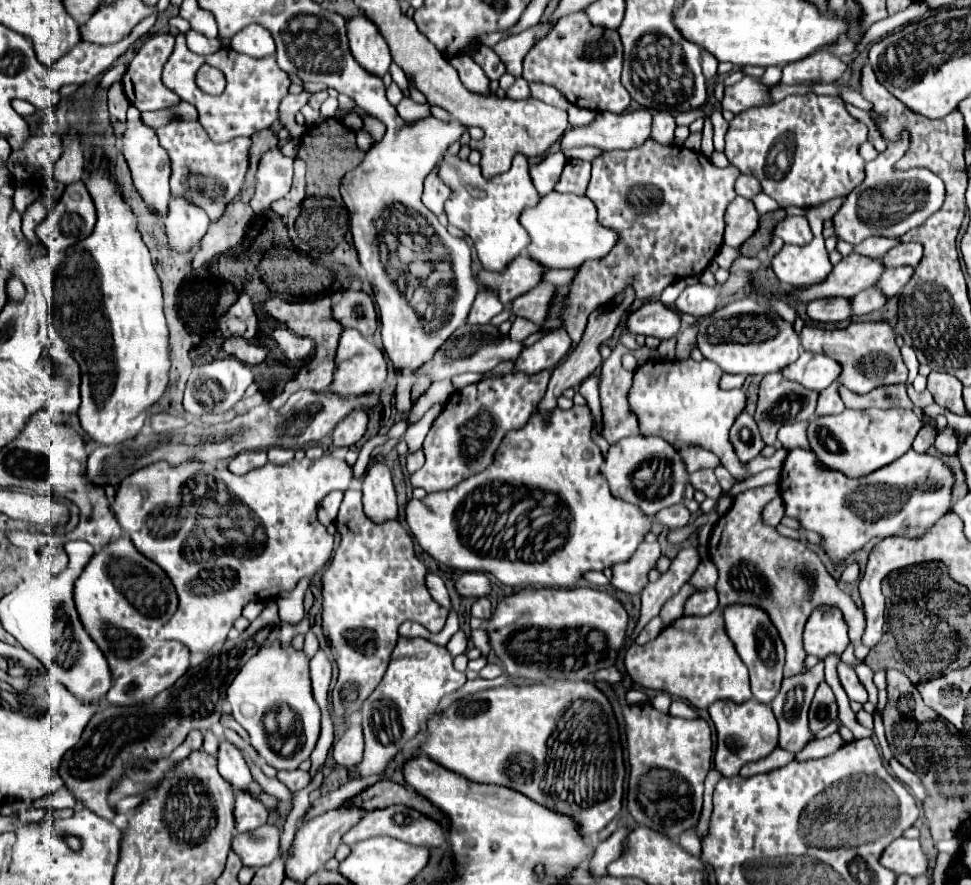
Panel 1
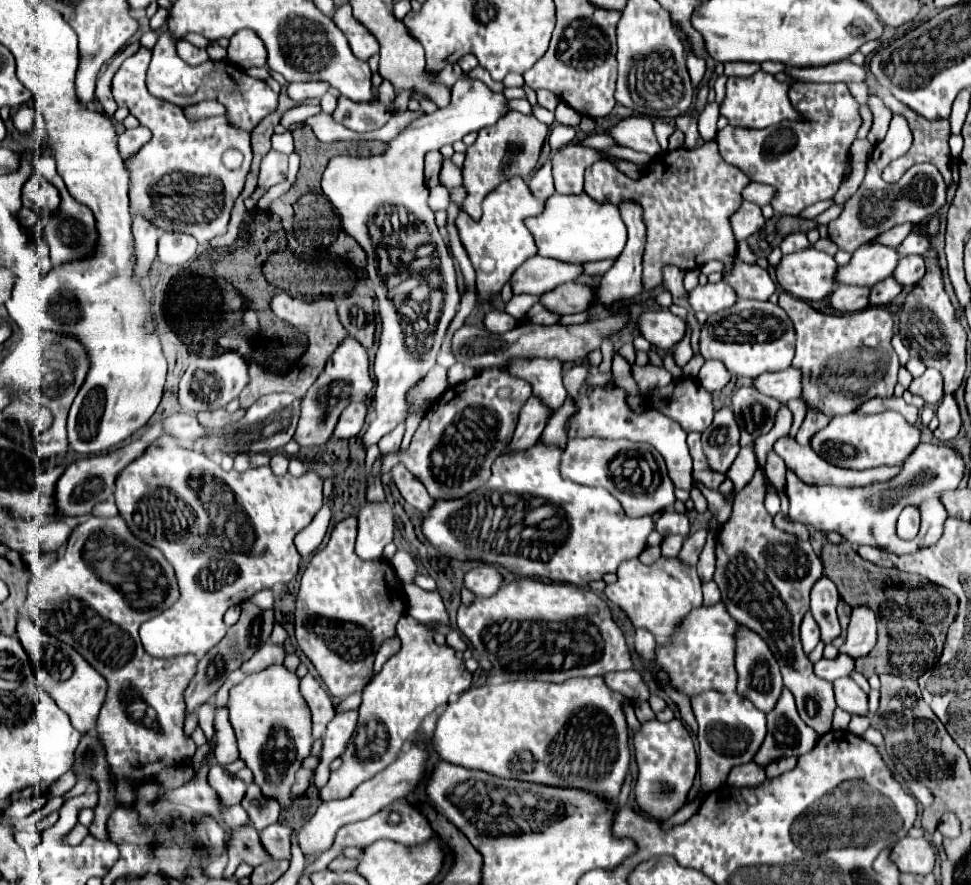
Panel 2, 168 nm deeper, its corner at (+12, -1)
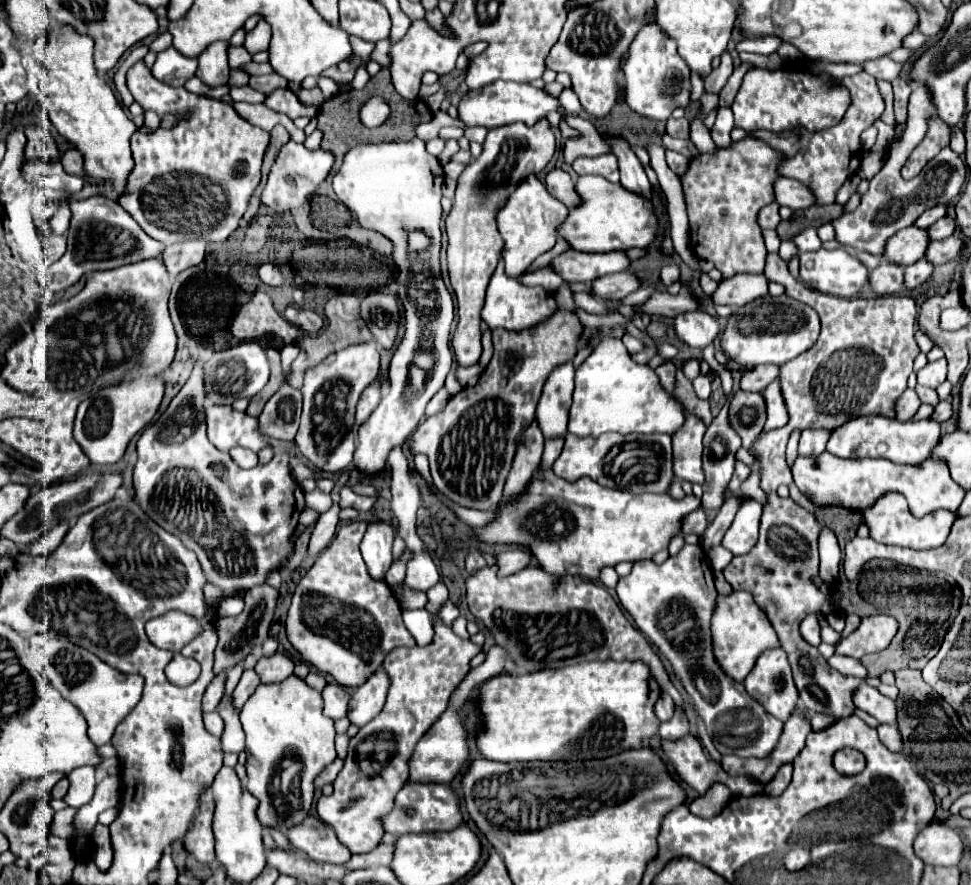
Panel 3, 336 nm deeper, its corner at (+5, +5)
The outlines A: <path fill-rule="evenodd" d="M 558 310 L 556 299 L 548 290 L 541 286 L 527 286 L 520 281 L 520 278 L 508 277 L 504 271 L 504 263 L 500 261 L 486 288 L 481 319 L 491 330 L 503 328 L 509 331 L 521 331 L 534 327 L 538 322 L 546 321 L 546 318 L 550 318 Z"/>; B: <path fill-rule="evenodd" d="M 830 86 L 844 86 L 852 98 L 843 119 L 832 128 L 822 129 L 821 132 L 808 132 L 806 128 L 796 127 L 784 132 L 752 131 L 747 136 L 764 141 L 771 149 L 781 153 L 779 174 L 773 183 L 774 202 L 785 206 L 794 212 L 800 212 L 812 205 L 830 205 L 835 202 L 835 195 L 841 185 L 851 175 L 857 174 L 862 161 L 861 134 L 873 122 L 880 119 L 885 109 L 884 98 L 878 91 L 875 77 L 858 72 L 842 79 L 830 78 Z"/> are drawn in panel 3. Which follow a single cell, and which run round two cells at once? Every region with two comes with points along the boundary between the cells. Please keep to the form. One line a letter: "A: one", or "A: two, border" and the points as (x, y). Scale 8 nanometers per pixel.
A: one
B: two, border (780, 177), (795, 178), (802, 182), (811, 191), (814, 204)

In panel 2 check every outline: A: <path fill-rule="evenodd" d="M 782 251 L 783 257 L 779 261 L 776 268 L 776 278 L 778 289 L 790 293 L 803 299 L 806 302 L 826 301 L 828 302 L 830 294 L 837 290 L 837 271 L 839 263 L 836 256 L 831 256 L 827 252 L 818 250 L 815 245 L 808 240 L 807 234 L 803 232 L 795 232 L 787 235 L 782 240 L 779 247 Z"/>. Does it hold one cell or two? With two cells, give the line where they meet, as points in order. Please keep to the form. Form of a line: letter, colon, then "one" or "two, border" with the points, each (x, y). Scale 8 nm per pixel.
A: two, border (811, 245), (797, 250), (783, 255)

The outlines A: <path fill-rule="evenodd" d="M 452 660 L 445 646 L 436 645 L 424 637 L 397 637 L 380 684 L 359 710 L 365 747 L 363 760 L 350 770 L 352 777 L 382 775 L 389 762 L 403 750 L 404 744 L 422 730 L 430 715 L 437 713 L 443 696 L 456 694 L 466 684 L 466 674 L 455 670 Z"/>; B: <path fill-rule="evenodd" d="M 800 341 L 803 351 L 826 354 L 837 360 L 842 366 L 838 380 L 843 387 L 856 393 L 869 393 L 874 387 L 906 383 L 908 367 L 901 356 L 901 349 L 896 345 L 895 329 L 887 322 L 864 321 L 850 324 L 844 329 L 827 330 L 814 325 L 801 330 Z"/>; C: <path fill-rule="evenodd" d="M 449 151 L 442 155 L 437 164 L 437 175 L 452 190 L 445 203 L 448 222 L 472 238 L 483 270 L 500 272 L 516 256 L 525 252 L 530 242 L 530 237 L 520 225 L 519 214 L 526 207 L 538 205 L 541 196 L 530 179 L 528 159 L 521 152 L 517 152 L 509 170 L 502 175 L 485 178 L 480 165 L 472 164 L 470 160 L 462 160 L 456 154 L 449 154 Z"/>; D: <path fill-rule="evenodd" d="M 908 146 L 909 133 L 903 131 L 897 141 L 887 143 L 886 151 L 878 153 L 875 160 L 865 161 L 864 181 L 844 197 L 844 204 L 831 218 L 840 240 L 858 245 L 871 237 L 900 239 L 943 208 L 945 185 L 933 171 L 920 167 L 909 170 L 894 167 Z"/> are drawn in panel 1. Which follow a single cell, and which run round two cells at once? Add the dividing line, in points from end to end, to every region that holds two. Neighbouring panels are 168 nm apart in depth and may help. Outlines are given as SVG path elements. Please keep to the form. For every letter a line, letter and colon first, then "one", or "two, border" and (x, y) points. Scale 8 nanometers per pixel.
A: one
B: one
C: one
D: one

